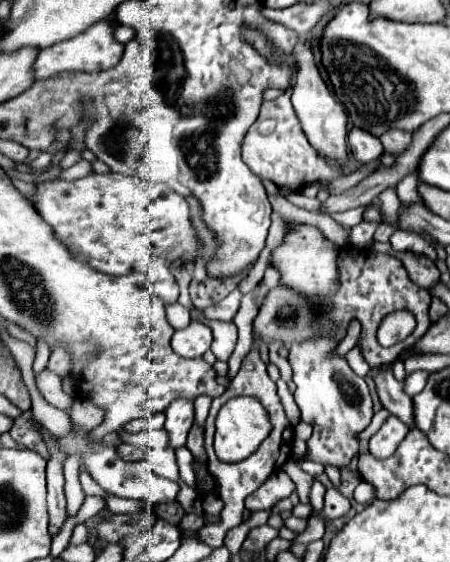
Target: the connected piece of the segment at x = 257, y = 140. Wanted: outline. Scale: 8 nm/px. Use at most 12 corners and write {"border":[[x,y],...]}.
{"border":[[292,88],[243,139],[261,181],[291,191],[343,177],[311,149]]}

